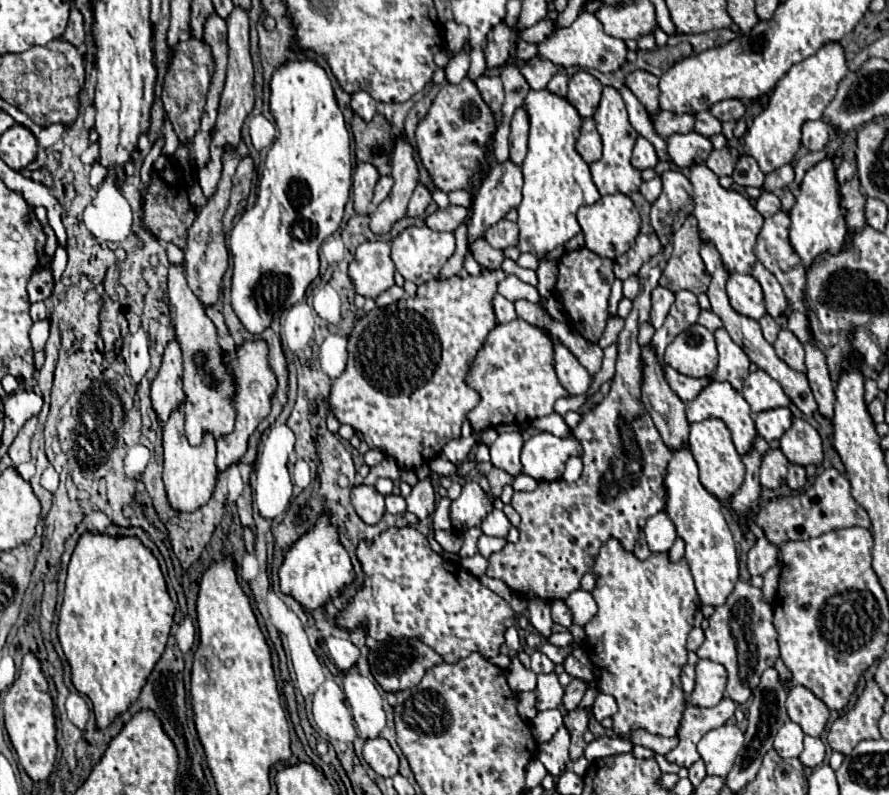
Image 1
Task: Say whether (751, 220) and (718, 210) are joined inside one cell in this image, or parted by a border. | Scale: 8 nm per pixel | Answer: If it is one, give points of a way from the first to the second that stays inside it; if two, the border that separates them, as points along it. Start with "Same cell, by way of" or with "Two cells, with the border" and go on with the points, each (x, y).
Same cell, by way of (735, 213)

